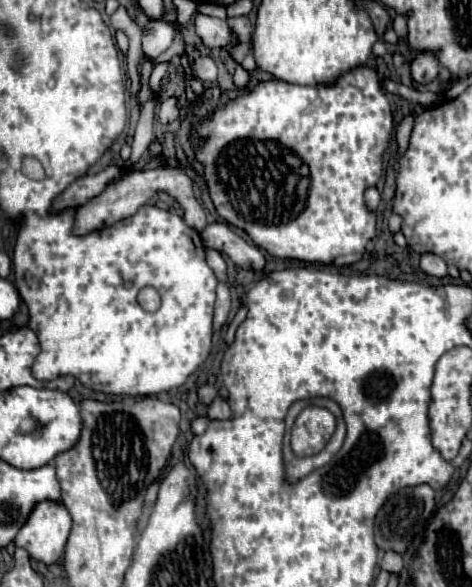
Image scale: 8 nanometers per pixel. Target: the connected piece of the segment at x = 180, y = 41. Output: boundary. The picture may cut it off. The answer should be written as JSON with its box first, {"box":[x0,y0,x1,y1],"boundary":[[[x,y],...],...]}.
{"box":[153,31,186,65],"boundary":[[[176,31],[174,41],[172,41],[172,45],[168,47],[168,51],[164,51],[160,57],[153,59],[153,63],[157,65],[160,61],[170,61],[172,57],[180,57],[180,55],[184,53],[184,47],[186,47],[184,37],[182,37],[182,33],[180,33],[180,31]]]}

